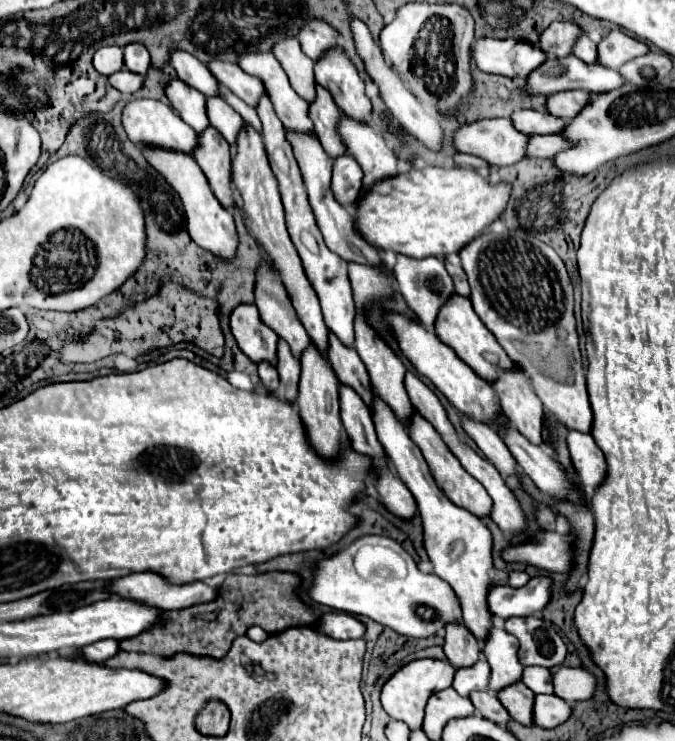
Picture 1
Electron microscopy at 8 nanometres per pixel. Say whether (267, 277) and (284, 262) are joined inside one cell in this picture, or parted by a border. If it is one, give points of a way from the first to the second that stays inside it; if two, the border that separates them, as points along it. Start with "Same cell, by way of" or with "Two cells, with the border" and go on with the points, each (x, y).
Two cells, with the border (260, 249), (263, 249), (266, 255), (271, 258), (277, 272), (280, 274), (281, 280), (287, 292), (289, 292), (293, 308), (309, 335), (310, 342)

